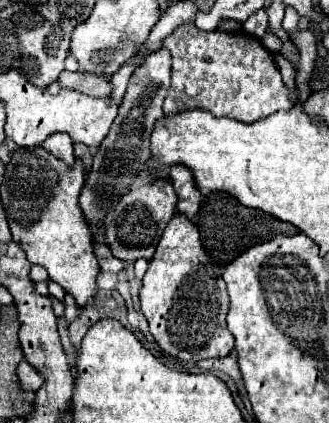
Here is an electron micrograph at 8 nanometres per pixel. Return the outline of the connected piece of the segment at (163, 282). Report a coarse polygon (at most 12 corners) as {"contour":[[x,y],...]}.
{"contour":[[176,213],[142,279],[156,343],[226,357],[222,267]]}

